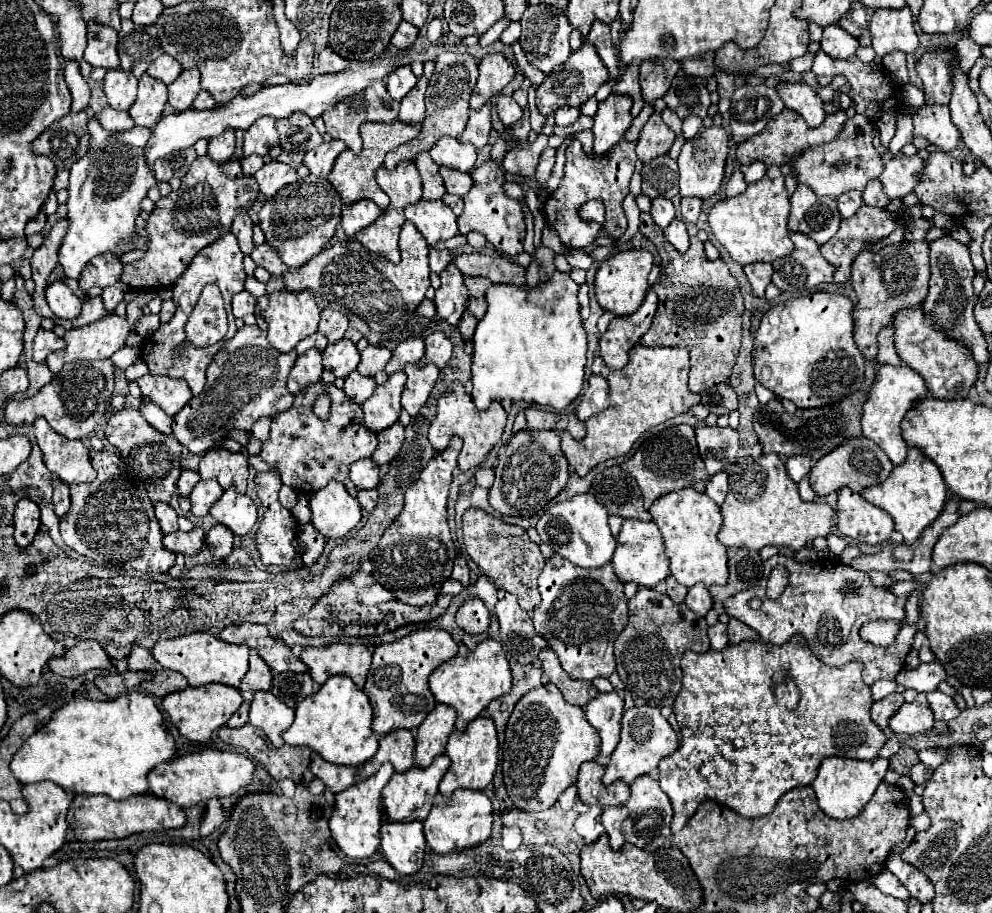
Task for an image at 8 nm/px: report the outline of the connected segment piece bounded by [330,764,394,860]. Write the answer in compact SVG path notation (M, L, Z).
M382 764L376 774L366 778L364 782L352 784L344 792L336 794L336 804L334 812L330 816L330 832L338 848L348 856L348 858L370 858L378 846L380 846L380 826L382 826L382 802L380 802L380 790L384 784L390 780L394 774L394 768L390 764Z

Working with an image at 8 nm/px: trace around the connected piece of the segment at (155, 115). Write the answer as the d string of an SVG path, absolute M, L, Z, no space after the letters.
M144 74L138 82L138 98L134 100L128 112L138 126L152 128L160 120L166 100L168 100L166 84Z

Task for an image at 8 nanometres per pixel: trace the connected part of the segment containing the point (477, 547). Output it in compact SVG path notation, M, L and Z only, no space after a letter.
M468 508L462 516L462 538L468 556L488 578L492 578L496 588L514 594L518 598L520 608L524 610L532 610L540 604L536 580L544 570L544 556L540 554L538 544L530 540L522 526L508 524L482 508Z

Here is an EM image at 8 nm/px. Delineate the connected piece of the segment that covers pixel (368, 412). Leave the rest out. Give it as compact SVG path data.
M394 372L384 384L376 386L374 394L362 404L364 410L364 424L380 432L394 422L398 422L400 416L400 394L404 390L406 374L404 372Z

